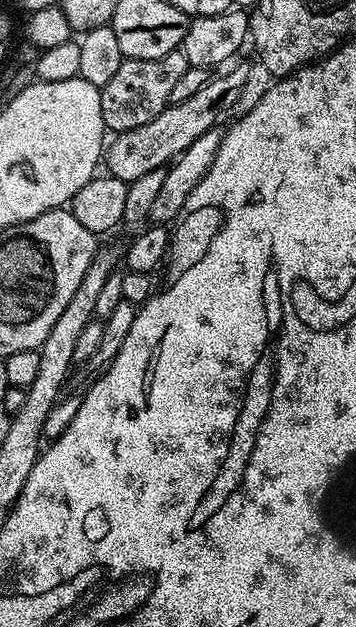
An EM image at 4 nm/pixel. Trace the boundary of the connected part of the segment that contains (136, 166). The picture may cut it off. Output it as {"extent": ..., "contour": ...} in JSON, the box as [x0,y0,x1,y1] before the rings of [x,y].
{"extent":[106,67,248,184],"contour":[[[236,67],[233,69],[233,71],[228,72],[227,71],[228,70],[225,70],[223,73],[220,73],[220,74],[225,73],[225,75],[220,75],[217,77],[217,79],[216,76],[209,78],[208,82],[202,85],[202,89],[198,89],[198,93],[194,93],[194,97],[190,97],[189,99],[187,99],[186,101],[182,101],[181,103],[172,103],[171,105],[169,105],[169,107],[166,108],[165,111],[163,111],[162,113],[158,113],[158,117],[154,117],[154,121],[146,121],[146,125],[138,125],[138,129],[130,129],[129,131],[119,132],[119,134],[117,134],[115,138],[113,138],[116,140],[114,140],[113,143],[111,140],[111,142],[109,142],[106,147],[107,174],[114,176],[116,179],[122,180],[126,184],[133,183],[133,181],[135,181],[138,177],[146,177],[146,173],[150,173],[154,169],[158,169],[159,167],[167,168],[169,164],[172,163],[173,160],[179,158],[179,156],[183,153],[184,150],[186,150],[188,146],[193,145],[194,141],[198,140],[198,137],[202,137],[202,135],[206,133],[208,130],[215,128],[217,124],[219,124],[218,123],[219,119],[222,118],[223,115],[226,114],[227,111],[230,110],[231,107],[234,106],[236,102],[239,101],[240,94],[243,93],[244,86],[246,86],[248,83],[248,71],[246,68]]]}

